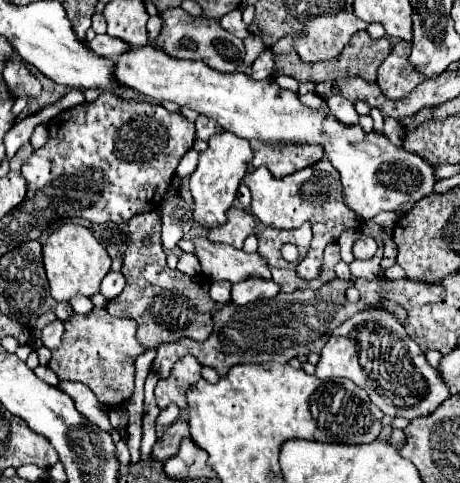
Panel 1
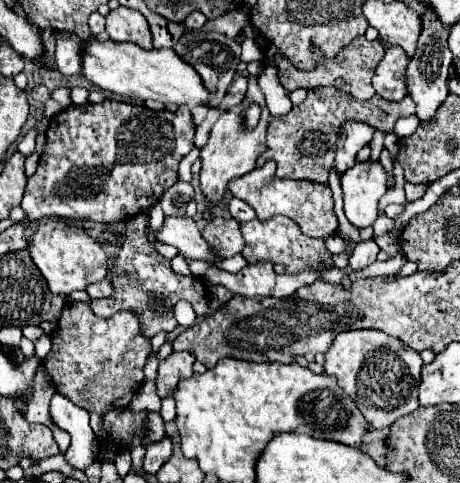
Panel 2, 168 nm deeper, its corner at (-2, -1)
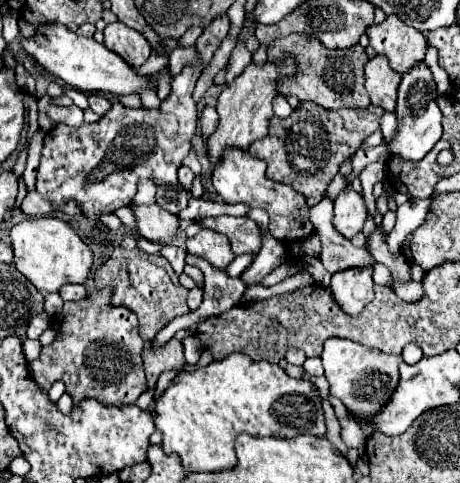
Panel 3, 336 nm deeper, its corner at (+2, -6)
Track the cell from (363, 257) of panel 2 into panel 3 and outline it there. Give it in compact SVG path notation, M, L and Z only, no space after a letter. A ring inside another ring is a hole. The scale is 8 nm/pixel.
M342 270L332 276L328 286L332 300L342 312L358 316L368 302L374 300L372 270Z

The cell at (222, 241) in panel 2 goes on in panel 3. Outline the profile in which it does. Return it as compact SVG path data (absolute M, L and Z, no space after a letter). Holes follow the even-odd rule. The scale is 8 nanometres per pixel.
M200 230L194 238L186 240L186 250L208 260L214 268L226 270L228 264L234 260L234 254L228 246L228 240L214 230Z

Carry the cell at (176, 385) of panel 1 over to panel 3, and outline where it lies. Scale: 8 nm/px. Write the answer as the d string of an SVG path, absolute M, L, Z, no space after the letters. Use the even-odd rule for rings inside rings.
M172 338L164 346L158 346L158 348L154 348L152 344L146 344L144 352L142 352L142 358L144 358L144 372L146 372L148 386L154 388L158 376L164 370L180 368L184 364L182 342L176 340L176 338Z

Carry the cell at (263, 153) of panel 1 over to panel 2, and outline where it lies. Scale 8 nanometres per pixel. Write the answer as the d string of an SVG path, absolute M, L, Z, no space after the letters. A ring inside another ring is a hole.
M316 87L308 91L308 97L300 103L294 105L288 115L276 117L268 125L268 149L260 155L258 165L264 165L266 161L276 161L276 177L286 177L286 179L310 179L318 183L328 181L328 171L334 163L336 155L336 133L338 127L346 119L356 119L362 123L368 123L370 127L378 127L380 131L392 131L394 123L400 117L414 115L416 113L416 103L412 101L410 95L406 95L402 101L392 103L382 99L380 95L374 95L368 101L360 101L352 97L350 93L344 93L336 87Z

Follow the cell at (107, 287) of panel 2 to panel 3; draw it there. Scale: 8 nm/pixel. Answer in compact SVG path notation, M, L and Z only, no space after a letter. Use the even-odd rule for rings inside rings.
M64 284L58 290L58 294L60 294L60 298L64 302L68 302L68 300L80 300L80 298L84 298L86 296L86 290L84 290L82 284Z

